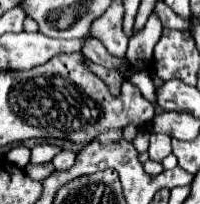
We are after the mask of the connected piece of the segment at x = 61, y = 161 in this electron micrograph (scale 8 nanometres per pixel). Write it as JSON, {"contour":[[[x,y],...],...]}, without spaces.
{"contour":[[[61,151],[61,153],[57,153],[55,157],[53,157],[53,167],[55,167],[55,171],[65,171],[65,169],[69,169],[73,163],[75,163],[75,153],[71,153],[71,151]]]}

